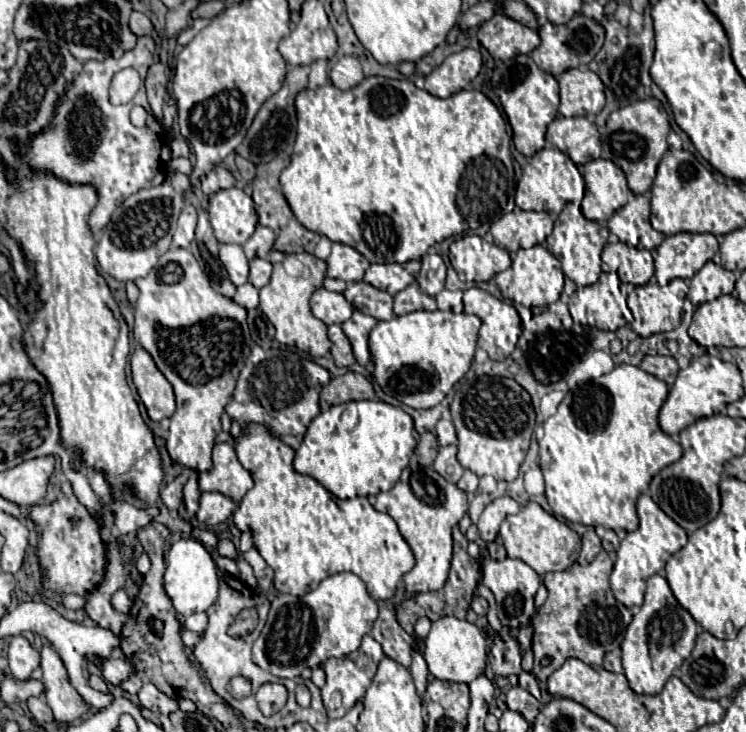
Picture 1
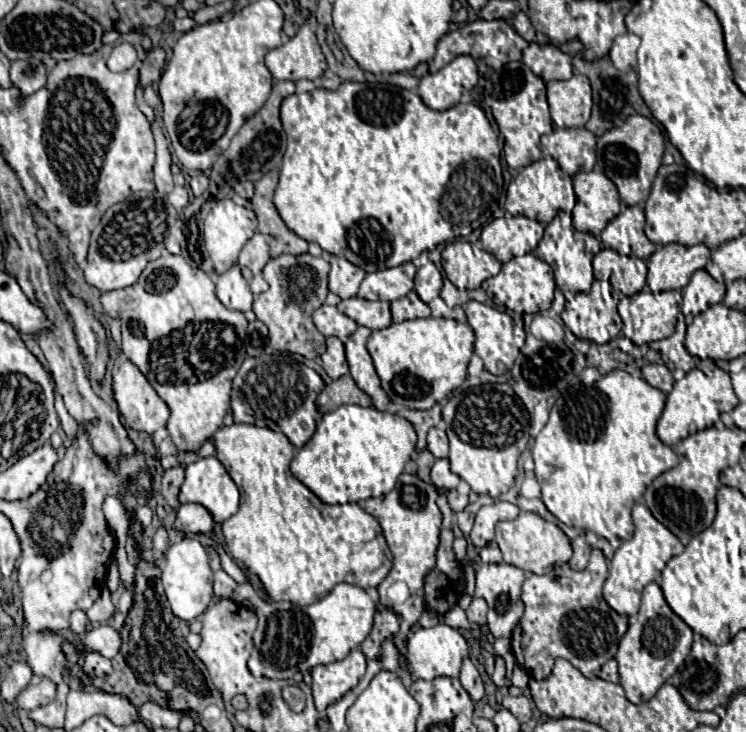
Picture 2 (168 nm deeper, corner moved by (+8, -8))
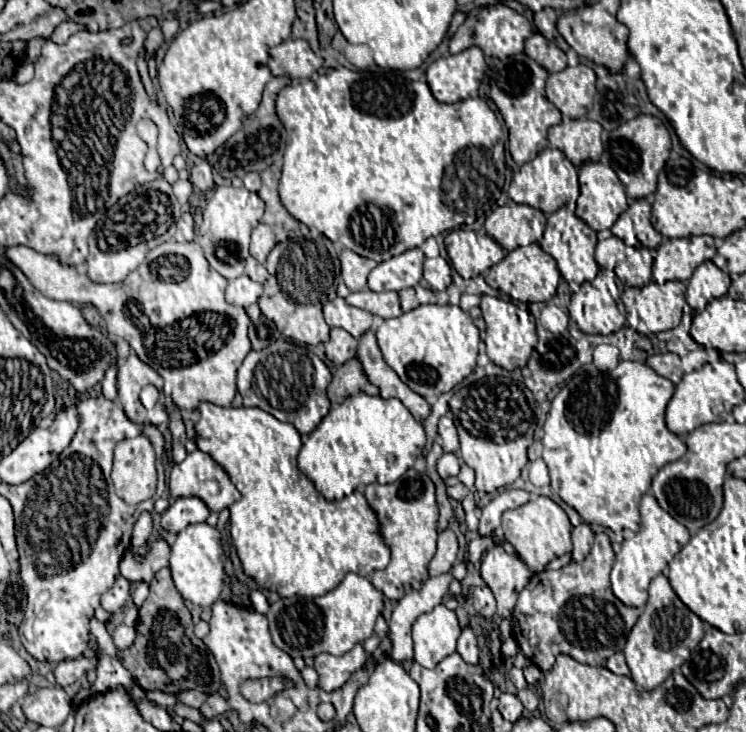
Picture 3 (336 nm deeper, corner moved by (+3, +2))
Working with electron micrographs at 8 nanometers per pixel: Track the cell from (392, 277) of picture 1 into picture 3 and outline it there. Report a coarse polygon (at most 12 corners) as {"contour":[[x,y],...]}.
{"contour":[[412,248],[380,262],[368,276],[374,292],[416,286],[425,255]]}

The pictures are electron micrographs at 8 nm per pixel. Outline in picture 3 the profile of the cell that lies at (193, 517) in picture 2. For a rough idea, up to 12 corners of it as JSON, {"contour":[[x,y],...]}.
{"contour":[[178,498],[162,514],[162,530],[178,534],[204,522],[210,510],[200,498]]}

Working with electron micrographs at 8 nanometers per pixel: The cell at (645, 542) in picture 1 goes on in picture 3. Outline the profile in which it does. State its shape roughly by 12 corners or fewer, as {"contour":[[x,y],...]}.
{"contour":[[652,494],[640,502],[640,530],[616,554],[612,592],[646,604],[650,580],[688,536]]}

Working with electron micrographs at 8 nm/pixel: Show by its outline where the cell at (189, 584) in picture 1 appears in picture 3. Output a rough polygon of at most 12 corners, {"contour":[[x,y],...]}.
{"contour":[[190,524],[170,572],[186,604],[212,606],[224,586],[222,532]]}

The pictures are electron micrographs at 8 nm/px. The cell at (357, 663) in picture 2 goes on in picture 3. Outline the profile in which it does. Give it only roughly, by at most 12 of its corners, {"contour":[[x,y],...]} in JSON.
{"contour":[[360,644],[342,656],[318,654],[320,688],[338,690],[366,662]]}

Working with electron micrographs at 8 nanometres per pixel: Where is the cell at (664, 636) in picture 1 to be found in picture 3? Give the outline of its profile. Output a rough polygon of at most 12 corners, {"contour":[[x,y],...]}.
{"contour":[[664,574],[624,648],[638,690],[690,658],[704,622]]}

